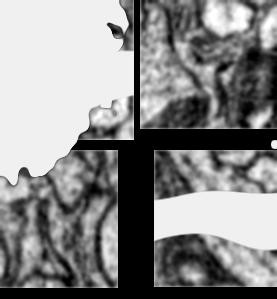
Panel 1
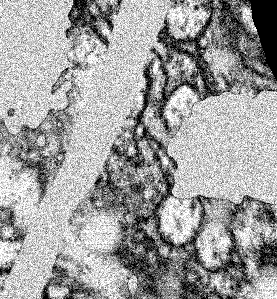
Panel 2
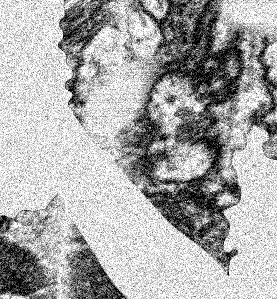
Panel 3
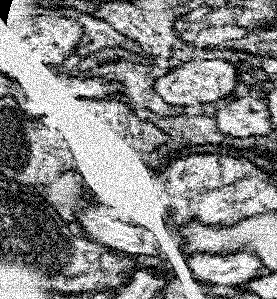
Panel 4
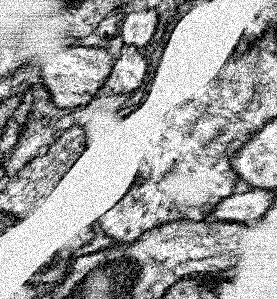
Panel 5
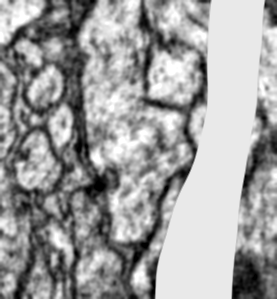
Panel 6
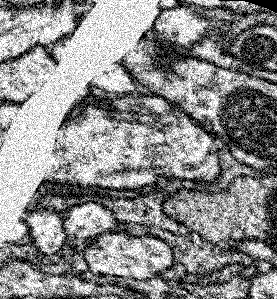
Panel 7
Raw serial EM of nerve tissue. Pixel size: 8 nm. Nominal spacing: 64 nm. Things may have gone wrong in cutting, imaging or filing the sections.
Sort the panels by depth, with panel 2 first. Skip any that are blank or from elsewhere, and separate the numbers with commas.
2, 1, 3, 4, 7, 5, 6

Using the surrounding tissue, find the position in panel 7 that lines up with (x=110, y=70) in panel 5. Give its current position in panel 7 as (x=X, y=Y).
(x=95, y=237)

